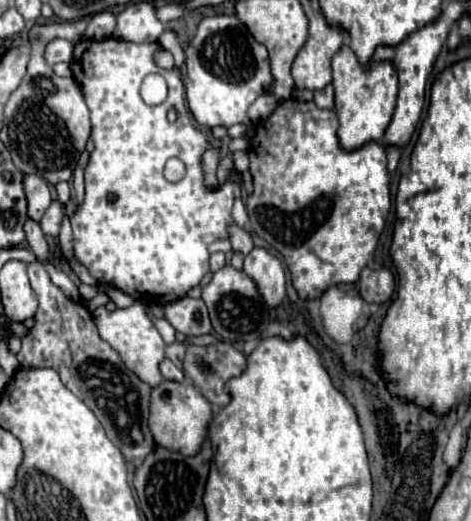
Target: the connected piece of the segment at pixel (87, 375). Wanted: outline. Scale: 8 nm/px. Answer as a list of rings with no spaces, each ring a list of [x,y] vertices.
[[[39,262],[29,264],[29,280],[39,298],[39,310],[35,314],[35,326],[23,338],[23,346],[17,352],[17,360],[21,368],[39,368],[41,366],[41,344],[49,344],[49,336],[67,336],[67,344],[71,350],[71,378],[81,392],[81,400],[95,412],[97,420],[103,424],[107,438],[121,450],[125,460],[133,466],[143,464],[149,452],[153,452],[155,442],[149,432],[149,394],[151,386],[141,382],[119,358],[119,354],[99,338],[97,328],[93,324],[91,312],[67,298],[49,278],[47,270]]]

